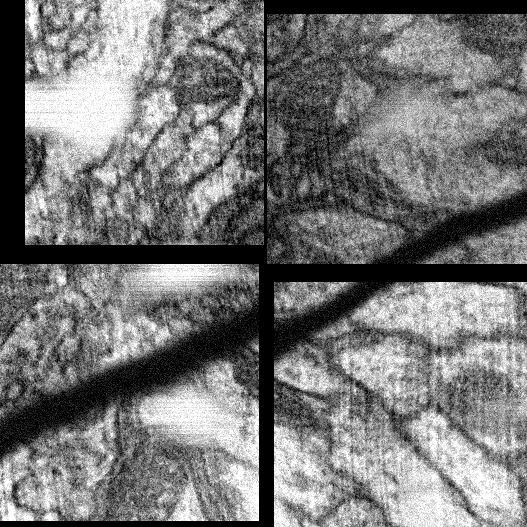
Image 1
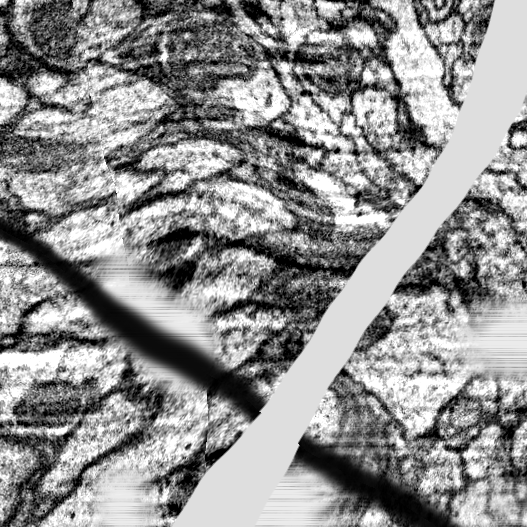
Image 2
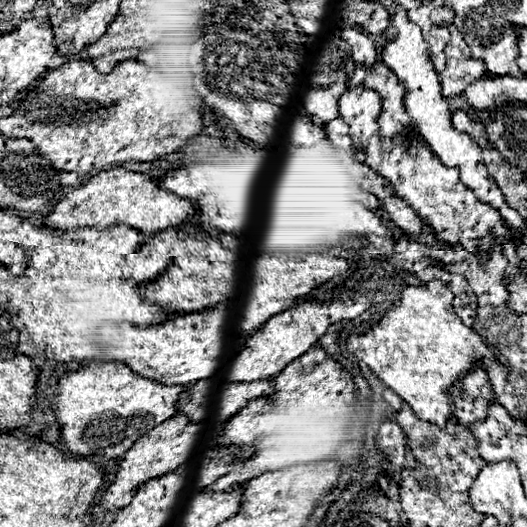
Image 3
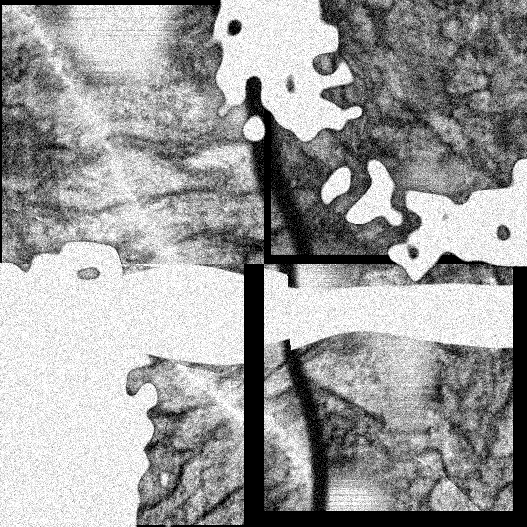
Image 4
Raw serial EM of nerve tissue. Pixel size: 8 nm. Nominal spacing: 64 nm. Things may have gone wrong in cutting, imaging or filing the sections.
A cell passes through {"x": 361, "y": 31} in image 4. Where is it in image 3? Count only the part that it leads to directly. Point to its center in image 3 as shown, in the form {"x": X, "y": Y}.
{"x": 362, "y": 49}

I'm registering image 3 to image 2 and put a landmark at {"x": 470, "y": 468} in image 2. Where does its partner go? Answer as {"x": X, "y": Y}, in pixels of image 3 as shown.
{"x": 493, "y": 449}

